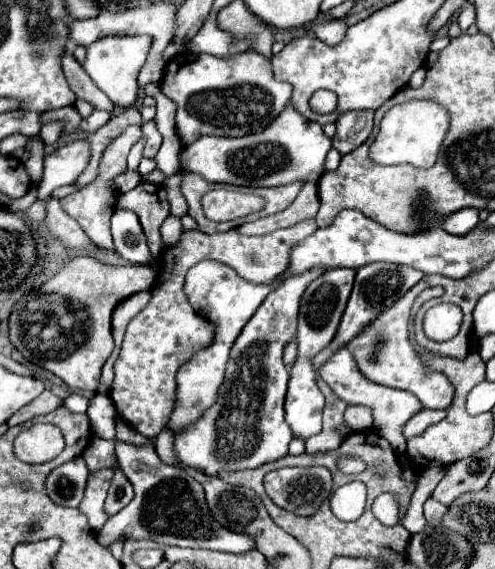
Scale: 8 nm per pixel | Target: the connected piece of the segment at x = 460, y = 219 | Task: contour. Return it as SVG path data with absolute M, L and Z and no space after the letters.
M465 208L461 212L455 212L449 216L449 220L441 222L441 228L447 230L453 236L465 236L469 234L475 226L479 224L479 210L475 208Z

